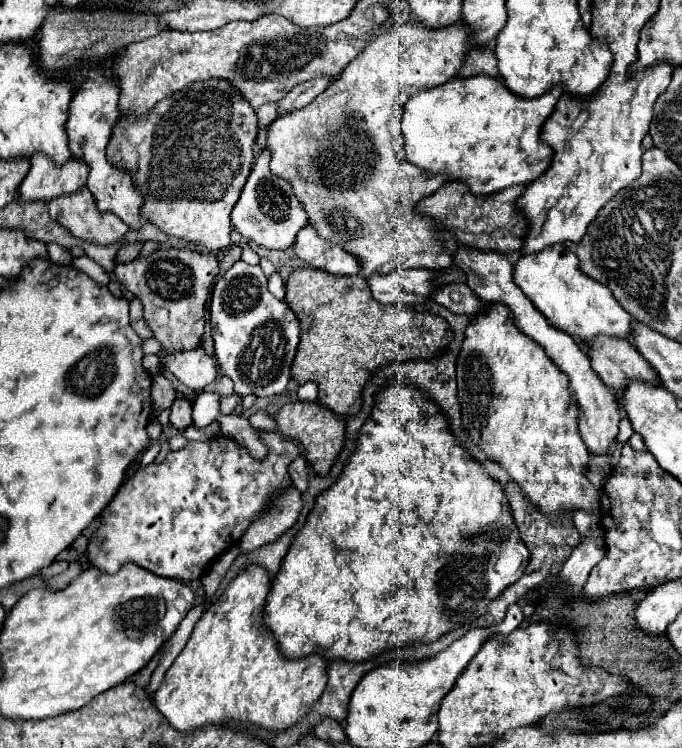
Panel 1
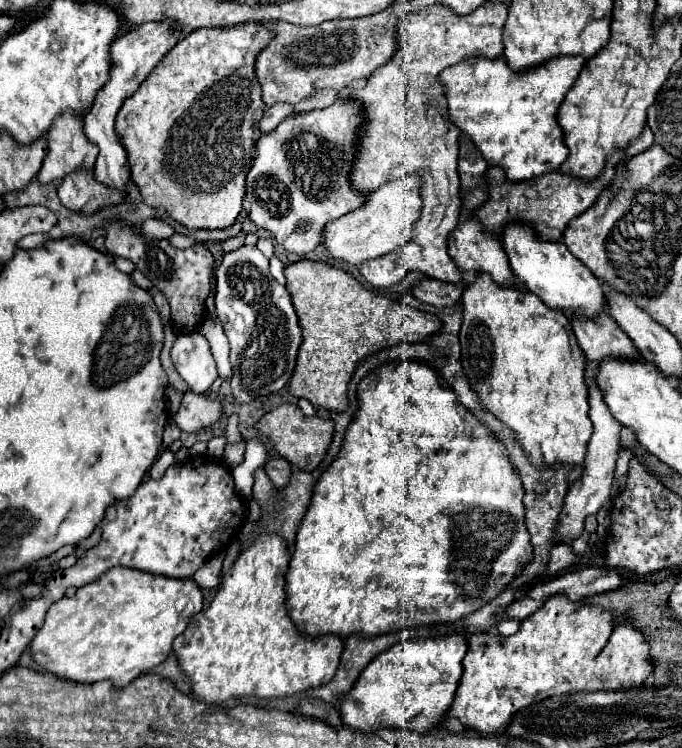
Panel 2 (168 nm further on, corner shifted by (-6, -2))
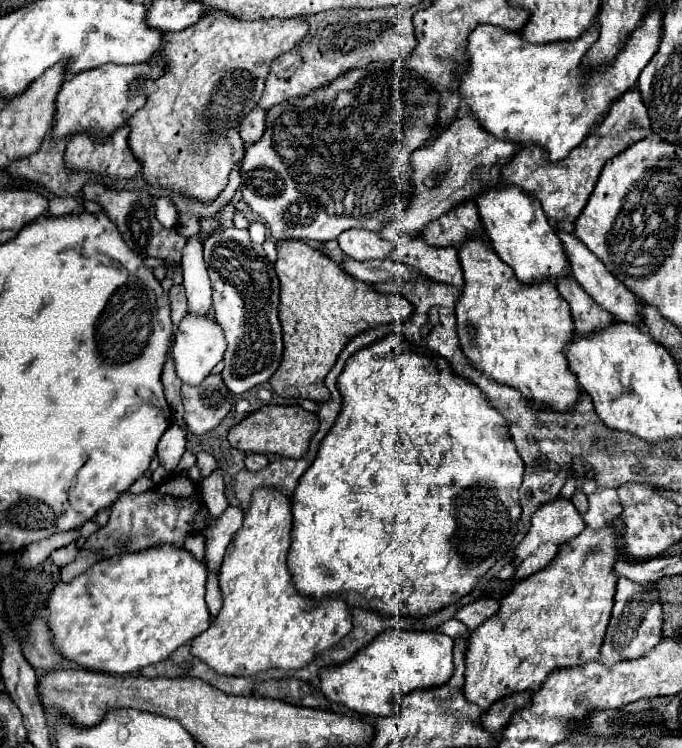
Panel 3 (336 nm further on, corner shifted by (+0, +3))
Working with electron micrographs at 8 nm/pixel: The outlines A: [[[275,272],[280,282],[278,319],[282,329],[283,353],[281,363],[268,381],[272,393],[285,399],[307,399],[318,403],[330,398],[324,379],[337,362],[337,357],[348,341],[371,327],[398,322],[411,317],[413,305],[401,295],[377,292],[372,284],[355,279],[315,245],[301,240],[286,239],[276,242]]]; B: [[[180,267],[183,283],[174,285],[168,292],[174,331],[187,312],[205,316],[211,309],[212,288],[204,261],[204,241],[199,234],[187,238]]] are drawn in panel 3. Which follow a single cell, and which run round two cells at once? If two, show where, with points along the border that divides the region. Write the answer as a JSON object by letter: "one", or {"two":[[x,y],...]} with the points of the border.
{"A":"one","B":{"two":[[182,284],[186,298],[188,311]]}}

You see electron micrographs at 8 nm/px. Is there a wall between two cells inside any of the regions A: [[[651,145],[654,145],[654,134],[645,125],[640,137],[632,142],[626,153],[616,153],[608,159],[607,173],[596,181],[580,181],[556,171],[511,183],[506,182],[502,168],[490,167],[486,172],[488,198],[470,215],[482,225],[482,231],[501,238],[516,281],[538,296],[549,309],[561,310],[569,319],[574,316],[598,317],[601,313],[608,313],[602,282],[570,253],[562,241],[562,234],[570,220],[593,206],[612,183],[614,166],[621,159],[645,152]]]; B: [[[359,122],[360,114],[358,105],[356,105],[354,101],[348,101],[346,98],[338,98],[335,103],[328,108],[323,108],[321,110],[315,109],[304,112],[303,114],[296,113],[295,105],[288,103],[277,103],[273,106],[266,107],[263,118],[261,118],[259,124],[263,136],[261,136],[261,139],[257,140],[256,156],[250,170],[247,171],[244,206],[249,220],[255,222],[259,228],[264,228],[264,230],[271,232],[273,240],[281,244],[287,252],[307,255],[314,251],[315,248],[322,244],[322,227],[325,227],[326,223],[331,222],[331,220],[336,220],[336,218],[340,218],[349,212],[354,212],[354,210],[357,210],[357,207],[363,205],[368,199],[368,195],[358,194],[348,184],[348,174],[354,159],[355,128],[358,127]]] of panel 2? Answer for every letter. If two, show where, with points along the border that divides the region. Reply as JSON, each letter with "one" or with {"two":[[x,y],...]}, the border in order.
{"A":{"two":[[501,237],[510,224],[520,224],[529,228],[539,240],[561,241]]},"B":{"two":[[296,113],[281,121],[269,132],[263,134]]}}

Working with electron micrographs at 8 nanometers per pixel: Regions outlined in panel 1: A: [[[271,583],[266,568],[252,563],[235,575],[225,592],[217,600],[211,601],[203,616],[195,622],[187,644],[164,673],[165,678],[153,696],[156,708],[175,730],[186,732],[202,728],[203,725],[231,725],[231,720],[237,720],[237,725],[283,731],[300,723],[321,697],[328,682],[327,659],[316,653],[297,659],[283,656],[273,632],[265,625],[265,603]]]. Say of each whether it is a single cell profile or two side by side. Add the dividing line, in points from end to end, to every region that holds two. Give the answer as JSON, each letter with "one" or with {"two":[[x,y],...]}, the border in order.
{"A":"one"}

